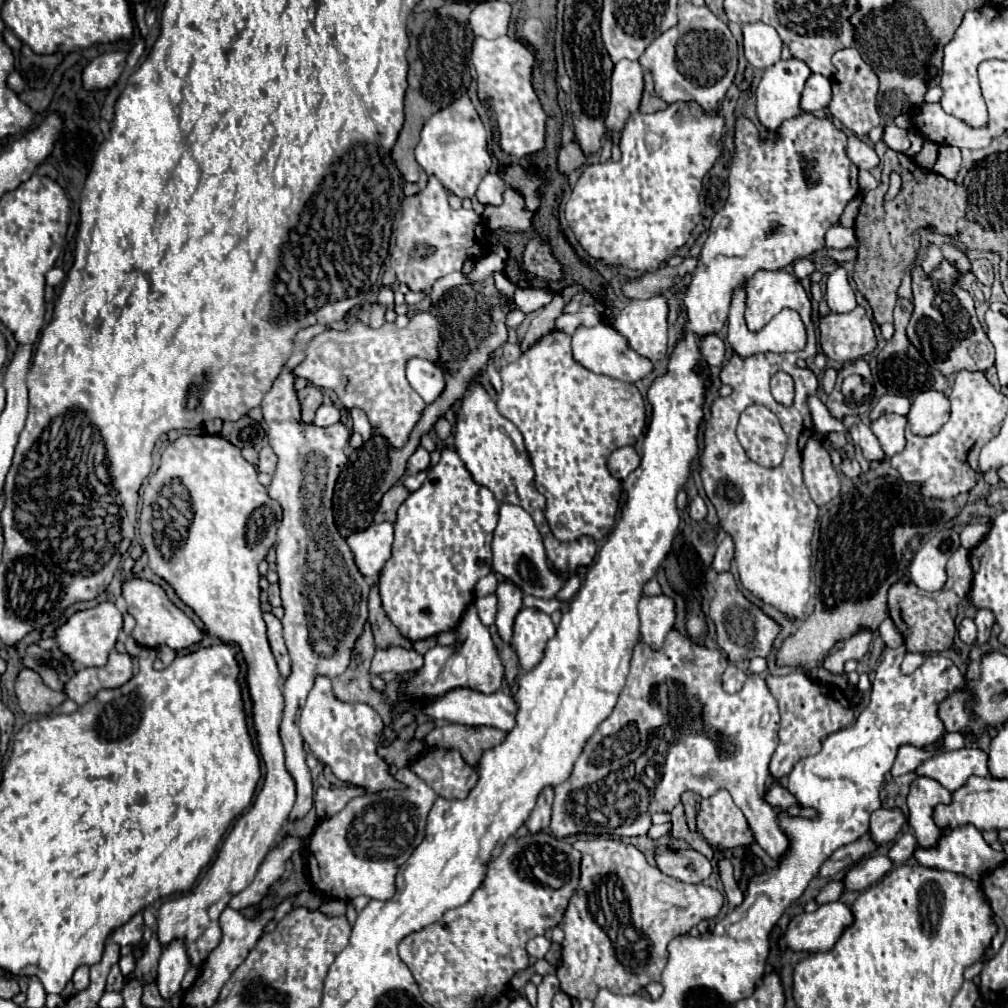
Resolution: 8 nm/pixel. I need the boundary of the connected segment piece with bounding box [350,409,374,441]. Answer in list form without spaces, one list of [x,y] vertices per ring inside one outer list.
[[[352,409],[352,411],[350,411],[350,415],[352,415],[352,421],[354,421],[354,431],[356,431],[356,433],[360,433],[364,441],[372,439],[372,435],[374,435],[374,433],[372,433],[372,427],[370,427],[368,417],[364,415],[364,411],[360,411],[360,409]]]

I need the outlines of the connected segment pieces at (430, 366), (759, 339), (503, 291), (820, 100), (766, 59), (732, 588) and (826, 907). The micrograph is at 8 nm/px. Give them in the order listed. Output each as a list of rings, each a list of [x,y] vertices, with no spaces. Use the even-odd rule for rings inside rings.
[[[410,359],[406,367],[406,377],[412,389],[426,401],[434,403],[444,391],[444,373],[440,367],[426,359]]]
[[[738,287],[736,293],[734,293],[734,299],[732,299],[730,315],[728,315],[728,343],[738,357],[746,359],[746,357],[766,353],[766,351],[786,353],[786,351],[802,351],[804,349],[806,331],[804,331],[804,323],[802,323],[800,315],[796,315],[796,311],[784,309],[759,332],[752,333],[752,331],[748,331],[748,327],[744,323],[744,301],[746,301],[746,293],[744,293],[742,287]]]
[[[494,271],[494,279],[496,279],[496,287],[498,287],[500,295],[506,295],[508,299],[512,299],[514,291],[516,291],[516,285],[504,275],[504,271]]]
[[[812,73],[802,93],[802,109],[808,113],[818,113],[828,107],[830,99],[832,99],[830,79],[826,79],[824,75]]]
[[[746,23],[742,27],[742,33],[744,33],[744,55],[754,67],[768,69],[776,61],[780,61],[782,39],[778,37],[774,27],[766,23]]]
[[[720,573],[714,581],[714,589],[716,595],[710,601],[710,617],[716,625],[716,643],[726,653],[728,661],[738,663],[752,657],[766,657],[772,651],[772,641],[780,627],[740,593],[732,573]]]
[[[832,901],[820,905],[814,913],[802,913],[790,919],[780,947],[792,951],[828,951],[854,921],[850,905]]]

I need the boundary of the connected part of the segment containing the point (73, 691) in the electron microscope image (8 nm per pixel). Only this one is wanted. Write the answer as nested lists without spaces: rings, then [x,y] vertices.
[[[112,651],[104,667],[82,669],[70,681],[64,693],[78,705],[88,703],[100,689],[116,689],[132,679],[132,657],[128,653]]]

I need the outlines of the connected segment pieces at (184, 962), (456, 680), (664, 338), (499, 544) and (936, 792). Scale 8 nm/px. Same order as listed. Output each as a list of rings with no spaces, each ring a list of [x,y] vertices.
[[[174,939],[168,943],[162,951],[162,959],[158,965],[158,989],[164,999],[172,997],[174,993],[180,991],[180,983],[184,973],[190,969],[190,959],[186,953],[186,945],[182,939]]]
[[[468,607],[464,613],[464,619],[460,621],[460,627],[456,629],[460,637],[460,645],[454,647],[440,647],[436,645],[424,655],[424,667],[416,673],[414,679],[408,679],[400,691],[404,695],[444,695],[444,691],[450,691],[452,687],[472,687],[480,693],[494,693],[500,689],[504,667],[500,663],[498,651],[492,643],[492,637],[488,633],[488,627],[484,627],[478,619],[476,607]]]
[[[664,295],[650,299],[632,299],[620,315],[614,317],[612,327],[622,333],[630,347],[648,357],[652,363],[666,357],[668,343],[668,301]]]
[[[512,503],[500,505],[500,519],[498,519],[498,525],[494,529],[492,553],[494,553],[492,571],[514,581],[528,595],[534,595],[540,599],[552,599],[564,583],[560,579],[560,575],[556,571],[552,571],[548,565],[546,551],[544,551],[540,533],[536,529],[532,517],[518,505],[512,505]]]
[[[924,777],[914,779],[908,795],[908,811],[910,811],[908,823],[914,829],[914,837],[920,849],[936,847],[942,835],[948,833],[948,829],[940,829],[934,823],[932,813],[938,803],[948,805],[950,801],[952,801],[952,793],[940,787],[940,783],[936,783],[934,779],[924,779]]]

